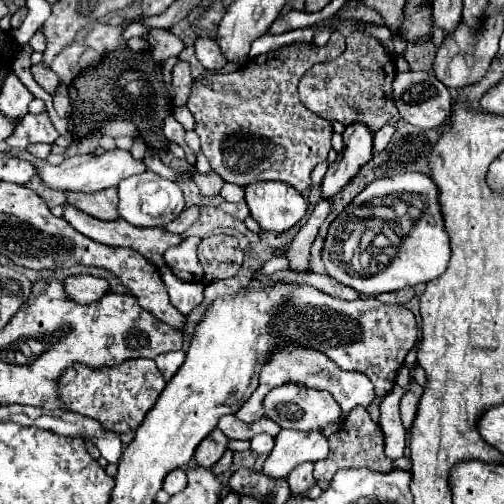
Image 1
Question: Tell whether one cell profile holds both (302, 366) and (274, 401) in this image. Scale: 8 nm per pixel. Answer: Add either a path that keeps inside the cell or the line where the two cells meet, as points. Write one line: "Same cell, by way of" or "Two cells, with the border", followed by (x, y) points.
Two cells, with the border (264, 416), (264, 397), (273, 388), (283, 387), (283, 384), (290, 383), (305, 385), (307, 388), (318, 391), (330, 392), (340, 407)

